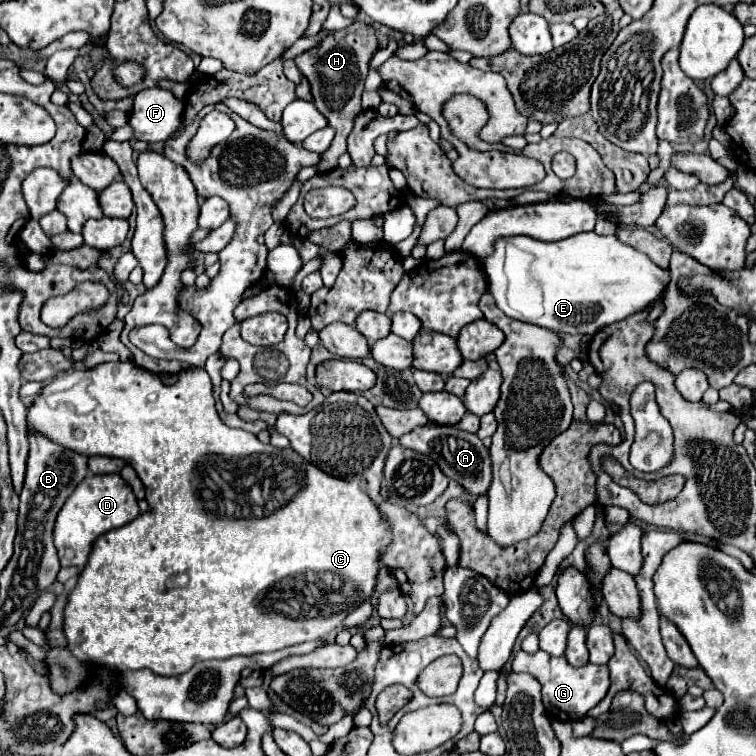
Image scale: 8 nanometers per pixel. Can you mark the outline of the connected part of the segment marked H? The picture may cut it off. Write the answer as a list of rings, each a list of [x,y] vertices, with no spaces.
[[[359,21],[359,25],[349,25],[347,29],[331,33],[323,43],[293,59],[311,85],[315,107],[327,117],[329,125],[335,129],[335,139],[331,147],[321,155],[319,173],[337,167],[339,155],[347,151],[347,137],[349,131],[353,129],[353,117],[359,115],[361,111],[361,93],[367,77],[367,63],[377,51],[379,51],[379,43],[375,37],[375,27]]]

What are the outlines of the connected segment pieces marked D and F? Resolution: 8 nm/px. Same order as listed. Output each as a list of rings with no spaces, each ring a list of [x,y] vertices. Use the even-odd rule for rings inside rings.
[[[89,473],[77,485],[77,489],[69,495],[69,499],[61,507],[57,521],[55,521],[53,539],[55,539],[55,547],[59,551],[61,567],[69,567],[69,565],[83,567],[91,553],[91,545],[99,535],[131,523],[137,515],[139,515],[137,499],[133,495],[133,489],[121,479],[121,475]]]
[[[143,89],[135,95],[133,111],[129,115],[129,127],[133,129],[133,137],[145,143],[159,143],[165,141],[181,123],[183,119],[184,100],[173,97],[169,89]]]

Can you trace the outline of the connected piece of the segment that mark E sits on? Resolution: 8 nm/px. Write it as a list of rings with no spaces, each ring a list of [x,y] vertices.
[[[581,233],[569,239],[541,243],[539,239],[529,239],[527,235],[517,235],[511,239],[515,247],[531,255],[527,267],[527,301],[525,317],[511,309],[505,299],[507,279],[503,273],[505,261],[505,239],[497,239],[493,253],[481,259],[481,267],[487,277],[487,291],[495,297],[495,303],[511,319],[533,323],[555,333],[587,335],[593,337],[601,327],[621,321],[657,301],[657,297],[669,285],[669,271],[657,267],[649,257],[637,249],[621,243],[615,235]]]

